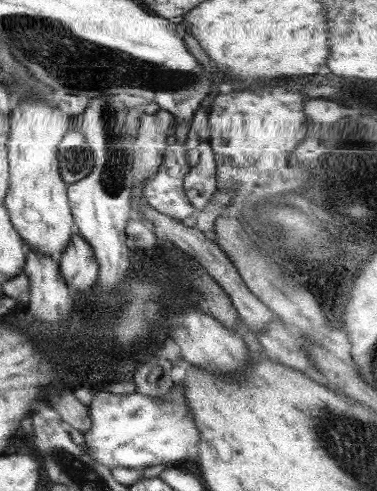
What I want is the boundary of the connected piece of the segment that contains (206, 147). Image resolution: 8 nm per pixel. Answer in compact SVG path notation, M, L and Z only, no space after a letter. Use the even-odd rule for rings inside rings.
M206 141L201 142L199 164L195 167L192 177L184 178L185 194L194 208L203 210L217 190L216 161L212 146Z

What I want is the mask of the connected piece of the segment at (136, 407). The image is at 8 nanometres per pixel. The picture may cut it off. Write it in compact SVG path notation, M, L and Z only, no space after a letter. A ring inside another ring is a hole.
M174 382L170 392L162 398L150 398L138 392L132 394L115 394L109 391L98 391L88 407L92 427L84 434L88 446L88 456L106 468L134 468L144 470L156 464L179 463L191 456L196 458L196 448L200 443L200 432L194 423L194 414L190 412L184 396L184 382Z

